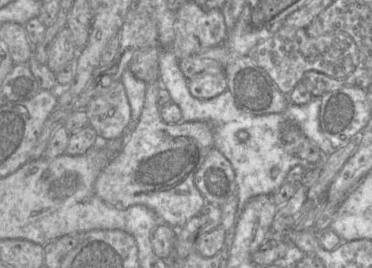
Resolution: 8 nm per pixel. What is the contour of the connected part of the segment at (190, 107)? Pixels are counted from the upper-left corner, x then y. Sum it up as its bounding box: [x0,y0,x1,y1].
[159,46,336,217]

